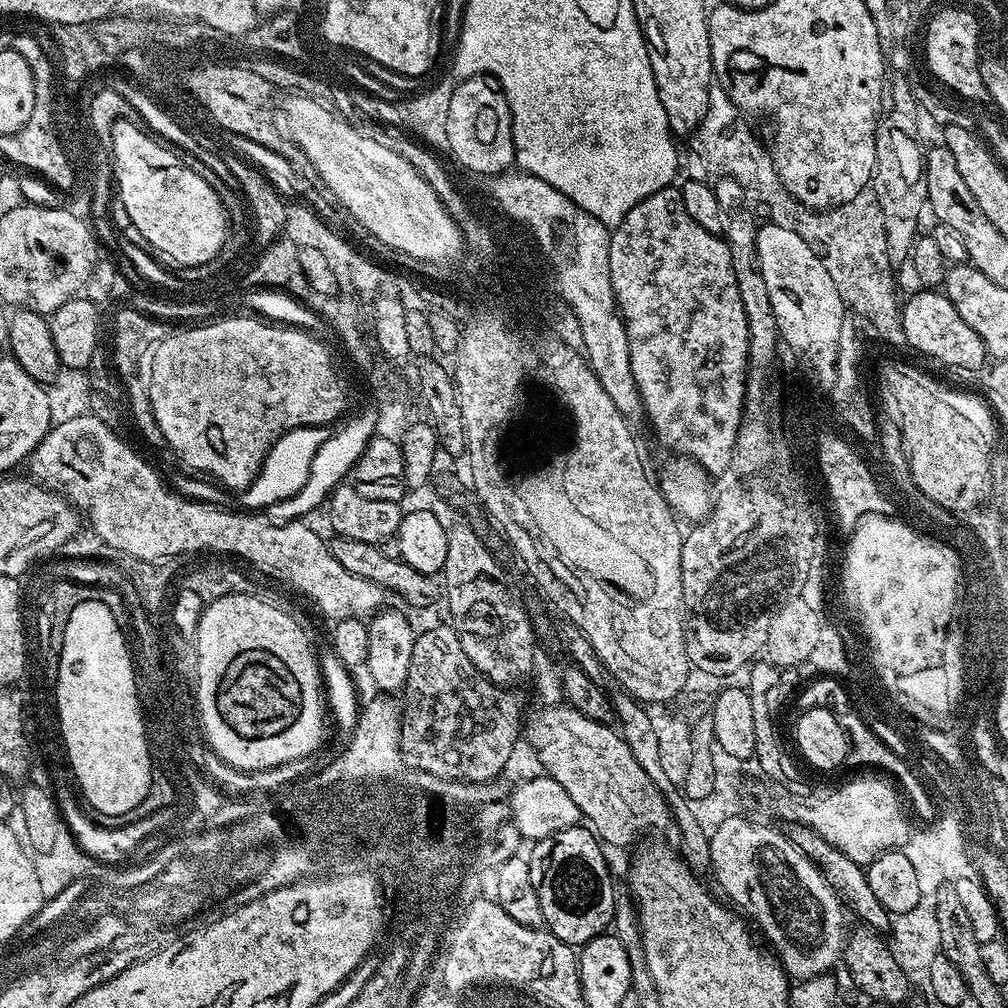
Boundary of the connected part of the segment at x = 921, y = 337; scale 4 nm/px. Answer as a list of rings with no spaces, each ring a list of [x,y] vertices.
[[[916,290],[903,301],[900,317],[904,327],[904,340],[932,360],[941,360],[952,368],[965,368],[975,373],[986,364],[986,349],[982,338],[973,328],[962,322],[962,314],[954,310],[948,297],[940,290]]]

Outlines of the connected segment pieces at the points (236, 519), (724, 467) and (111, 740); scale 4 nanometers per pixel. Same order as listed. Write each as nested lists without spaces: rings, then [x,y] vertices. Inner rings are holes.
[[[229,510],[224,515],[226,518],[226,544],[224,554],[232,548],[236,548],[233,557],[244,561],[247,556],[252,556],[256,564],[263,564],[268,574],[281,576],[288,584],[293,584],[300,592],[305,592],[314,603],[317,604],[325,617],[334,614],[334,622],[338,620],[350,620],[350,614],[354,614],[354,620],[370,618],[370,610],[374,606],[383,609],[386,604],[385,589],[378,585],[370,586],[370,581],[362,582],[358,574],[350,574],[330,554],[325,537],[314,534],[311,523],[289,522],[272,524],[260,514],[249,514],[247,511]]]
[[[669,186],[650,194],[638,206],[634,206],[622,218],[622,222],[611,229],[608,237],[610,250],[610,282],[616,295],[616,307],[624,329],[628,335],[630,346],[630,370],[634,374],[634,382],[638,386],[638,394],[642,398],[642,406],[647,423],[652,423],[656,436],[672,451],[681,457],[700,464],[709,474],[721,474],[733,467],[733,453],[736,451],[736,435],[739,432],[740,419],[744,414],[744,384],[748,370],[748,328],[746,312],[738,292],[738,282],[734,282],[734,262],[730,262],[730,250],[723,235],[702,230],[690,213],[686,211],[686,202],[682,202],[679,187]]]
[[[86,601],[75,607],[66,624],[65,640],[61,650],[65,655],[60,704],[64,707],[66,744],[70,746],[74,770],[79,772],[82,784],[79,791],[88,799],[87,807],[104,816],[124,816],[141,807],[151,784],[152,762],[149,756],[149,738],[145,715],[138,695],[138,672],[132,669],[132,656],[124,641],[121,621],[98,601]]]

